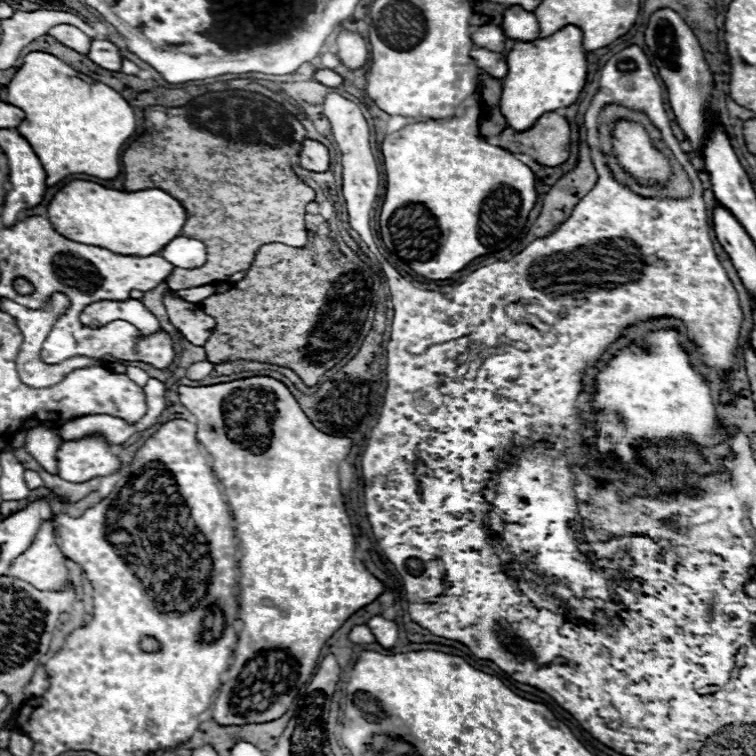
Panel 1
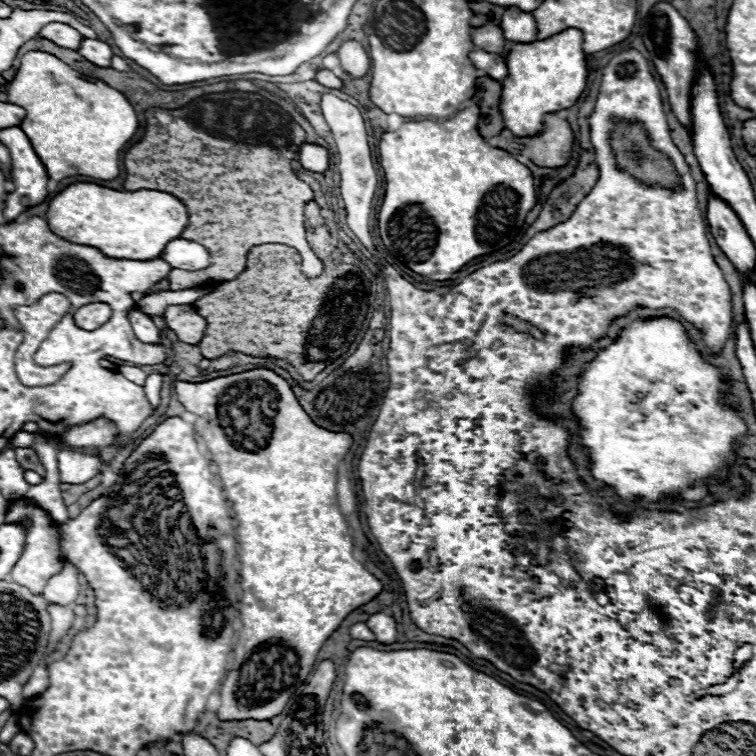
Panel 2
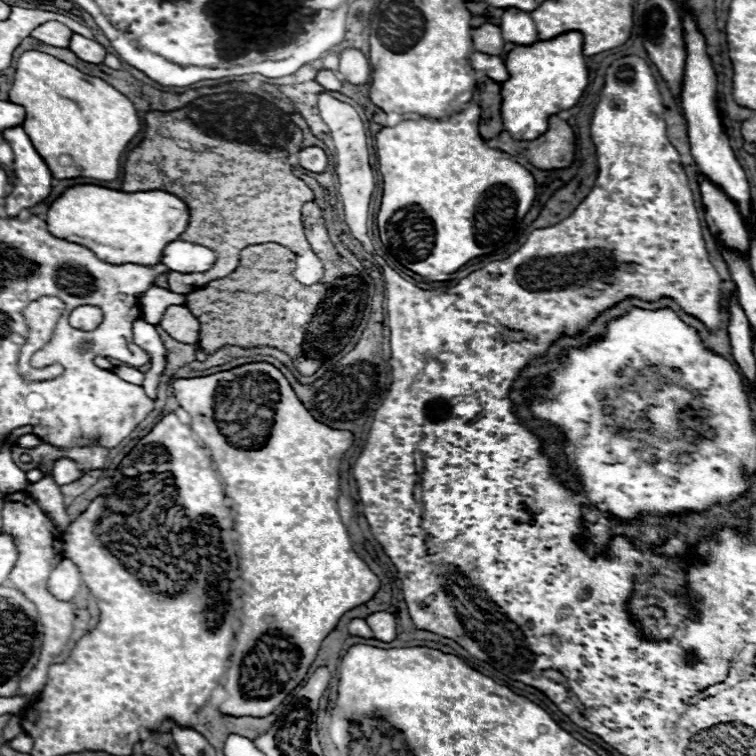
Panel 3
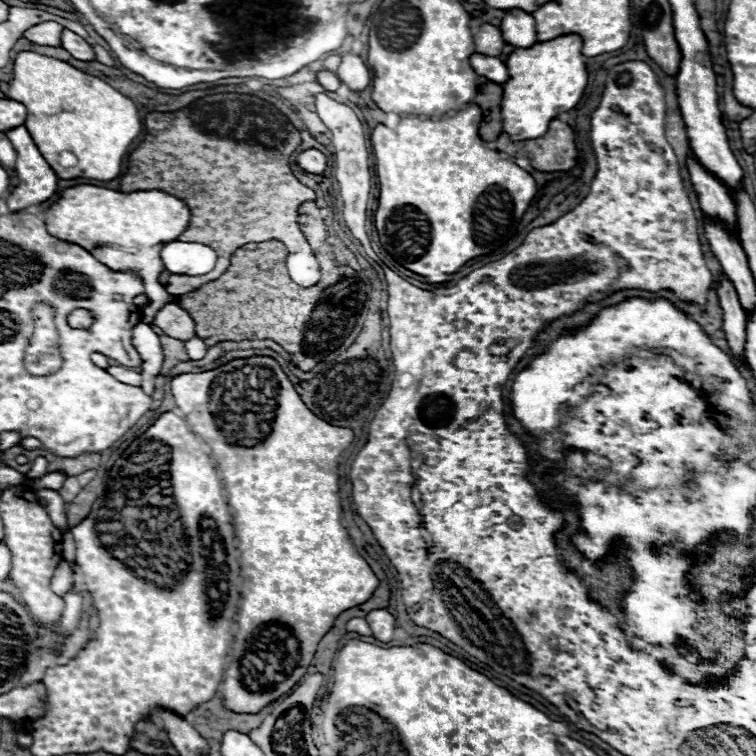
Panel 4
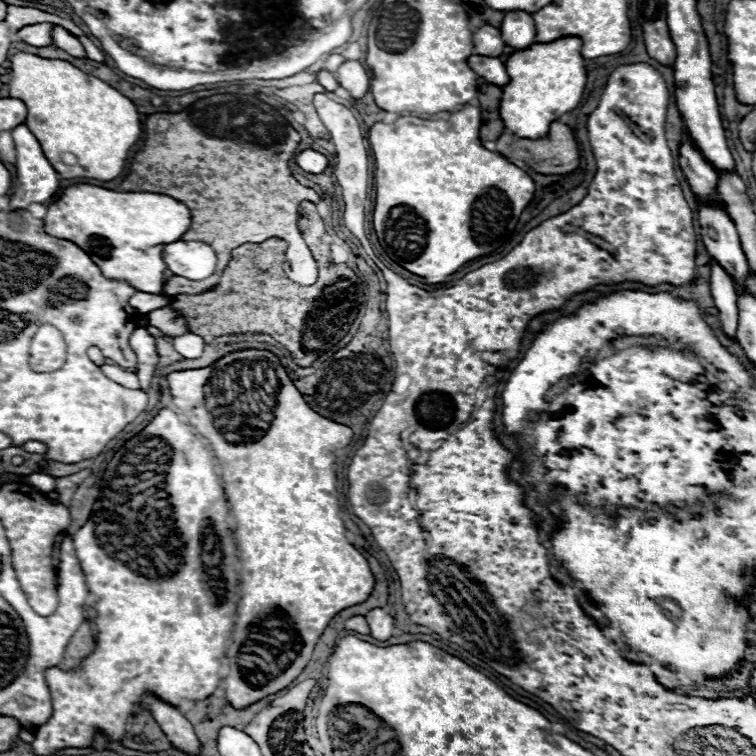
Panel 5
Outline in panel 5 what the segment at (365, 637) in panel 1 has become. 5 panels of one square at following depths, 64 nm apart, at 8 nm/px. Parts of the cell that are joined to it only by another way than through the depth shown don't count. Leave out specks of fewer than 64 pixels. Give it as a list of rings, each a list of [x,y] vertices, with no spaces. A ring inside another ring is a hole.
[[[352,616],[346,620],[346,630],[354,630],[354,632],[360,632],[360,634],[370,634],[370,628],[364,620],[364,616]]]

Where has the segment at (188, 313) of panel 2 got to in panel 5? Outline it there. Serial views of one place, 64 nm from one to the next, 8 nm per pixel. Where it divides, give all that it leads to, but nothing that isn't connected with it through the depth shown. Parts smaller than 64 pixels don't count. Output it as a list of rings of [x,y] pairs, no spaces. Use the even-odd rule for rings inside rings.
[[[164,306],[164,308],[158,308],[158,310],[152,310],[148,314],[150,318],[150,324],[160,328],[164,334],[168,336],[182,336],[182,334],[188,334],[188,322],[184,320],[184,316],[180,316],[174,308],[170,306]]]

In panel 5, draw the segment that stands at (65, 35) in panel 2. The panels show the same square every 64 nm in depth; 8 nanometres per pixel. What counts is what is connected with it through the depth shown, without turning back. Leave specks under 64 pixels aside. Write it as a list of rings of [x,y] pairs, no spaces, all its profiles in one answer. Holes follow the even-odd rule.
[[[50,22],[32,24],[32,26],[24,26],[18,32],[18,38],[28,42],[30,46],[52,46],[52,30],[54,30],[54,24]]]

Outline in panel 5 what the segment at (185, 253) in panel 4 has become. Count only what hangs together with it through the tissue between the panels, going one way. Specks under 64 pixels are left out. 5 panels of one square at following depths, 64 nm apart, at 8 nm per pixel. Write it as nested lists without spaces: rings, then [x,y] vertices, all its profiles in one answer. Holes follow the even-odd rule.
[[[176,240],[162,250],[168,270],[188,280],[204,280],[216,270],[216,252],[204,242]]]

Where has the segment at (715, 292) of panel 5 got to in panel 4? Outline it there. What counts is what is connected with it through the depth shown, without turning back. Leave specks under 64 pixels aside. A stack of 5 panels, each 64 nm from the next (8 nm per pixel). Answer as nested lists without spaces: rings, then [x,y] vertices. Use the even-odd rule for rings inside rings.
[[[720,278],[718,280],[718,300],[720,300],[720,306],[722,306],[722,312],[724,312],[724,334],[726,334],[726,340],[728,340],[728,346],[730,346],[730,352],[740,358],[742,362],[746,362],[746,356],[744,356],[744,340],[746,340],[746,312],[744,308],[740,306],[740,300],[738,300],[738,294],[732,286],[732,282],[728,278]]]

